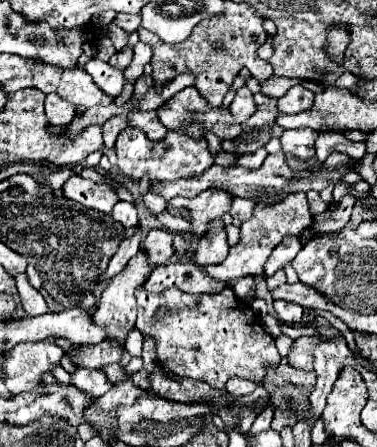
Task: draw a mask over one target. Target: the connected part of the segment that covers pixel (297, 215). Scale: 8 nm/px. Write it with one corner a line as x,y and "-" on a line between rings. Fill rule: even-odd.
303,192
289,194
285,200
275,202
275,204
259,202
255,208
253,220
241,224
241,242
229,250
229,256
223,262
201,266
201,272
205,272
207,276
211,276
217,282
235,282
243,276
259,276
259,274
263,274
263,266
265,266
269,254
273,252
273,248
289,234
299,236
299,232
303,228
307,228
309,224
311,224
311,214
309,214
307,198

